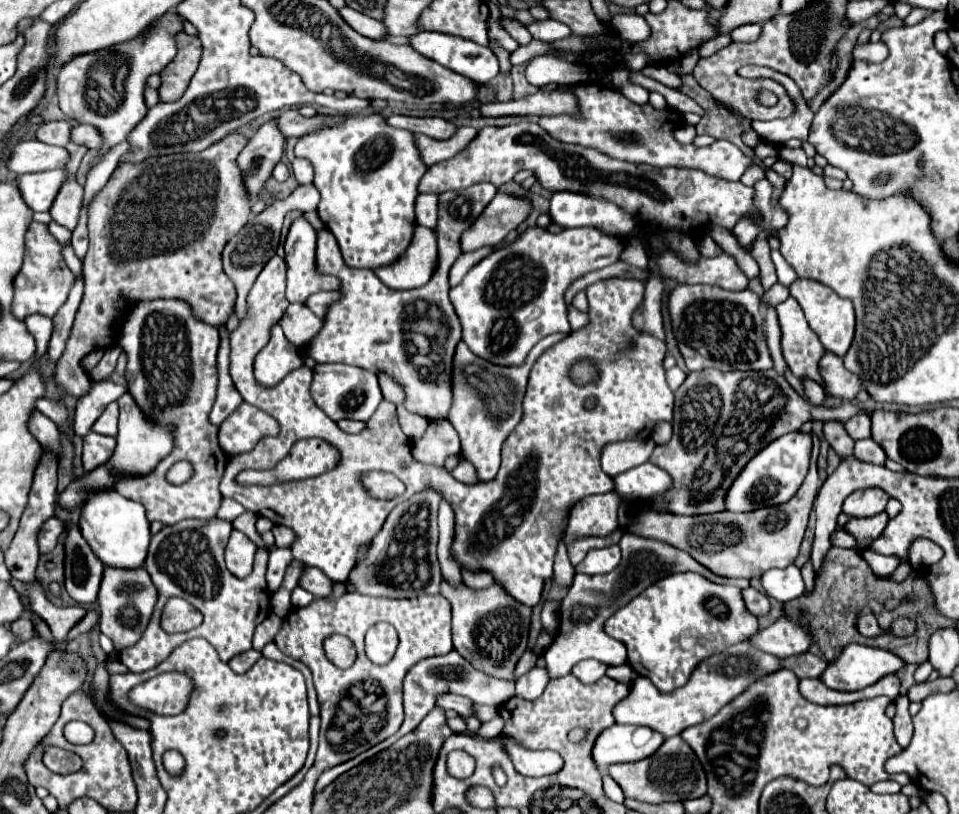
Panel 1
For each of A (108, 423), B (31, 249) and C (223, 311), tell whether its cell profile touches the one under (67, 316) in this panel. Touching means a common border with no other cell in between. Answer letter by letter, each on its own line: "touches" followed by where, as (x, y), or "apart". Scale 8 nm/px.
A: apart
B: touches (66, 300)
C: touches (74, 320)

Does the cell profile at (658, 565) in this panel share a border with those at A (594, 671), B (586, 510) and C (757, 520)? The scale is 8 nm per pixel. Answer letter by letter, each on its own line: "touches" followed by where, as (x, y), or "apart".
A: touches (589, 659)
B: touches (565, 534)
C: touches (676, 549)

